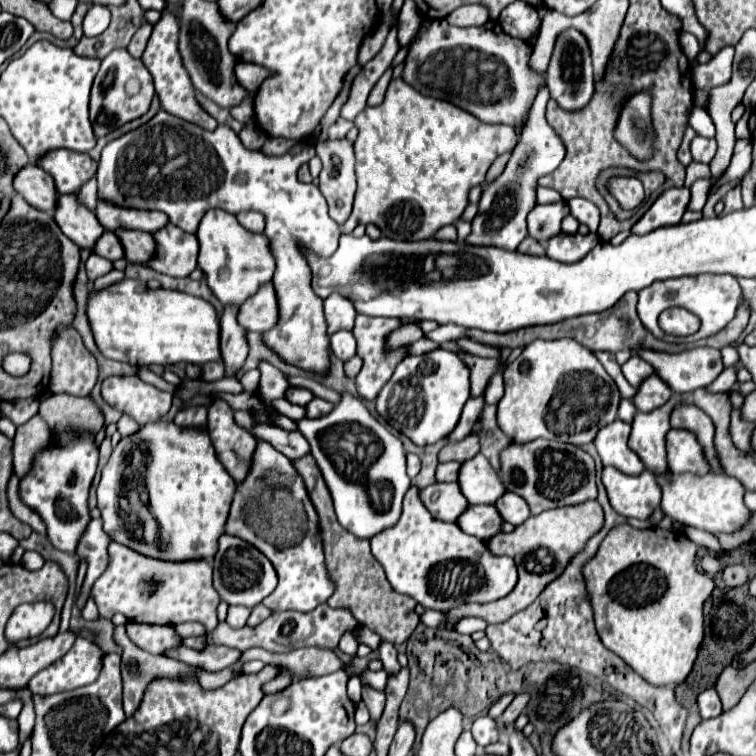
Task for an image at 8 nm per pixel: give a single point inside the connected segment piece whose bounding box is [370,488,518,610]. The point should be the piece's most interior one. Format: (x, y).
(440, 566)

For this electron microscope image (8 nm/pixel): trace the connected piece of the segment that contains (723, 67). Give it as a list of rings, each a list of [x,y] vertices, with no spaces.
[[[724,46],[718,54],[714,54],[706,64],[694,66],[692,80],[696,88],[714,88],[730,82],[732,76],[732,58],[734,46]]]

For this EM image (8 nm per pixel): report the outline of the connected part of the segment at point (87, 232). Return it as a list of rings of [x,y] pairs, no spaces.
[[[76,194],[58,196],[54,220],[70,240],[74,240],[80,248],[88,250],[92,250],[94,240],[98,240],[98,236],[102,236],[104,232],[94,212],[88,210],[84,204],[80,204]]]

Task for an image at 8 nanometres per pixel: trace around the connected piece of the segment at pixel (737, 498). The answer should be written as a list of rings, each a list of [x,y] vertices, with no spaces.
[[[666,472],[664,476],[656,476],[656,482],[662,490],[660,508],[670,516],[672,520],[694,526],[700,530],[708,530],[712,534],[720,532],[734,532],[740,526],[746,524],[750,518],[750,510],[744,506],[744,488],[738,480],[720,474],[720,472],[708,472],[706,476],[694,476],[694,474],[674,474]]]

